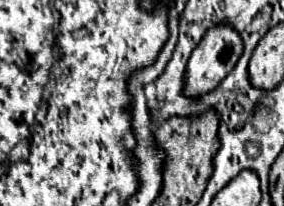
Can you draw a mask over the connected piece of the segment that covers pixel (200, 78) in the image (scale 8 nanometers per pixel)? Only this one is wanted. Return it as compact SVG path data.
M221 23L221 25L211 27L189 57L187 77L185 77L185 81L187 81L185 95L197 97L197 95L203 95L203 93L215 89L221 83L221 79L235 67L237 59L241 57L241 51L243 51L241 35L237 35L237 31L229 23Z

